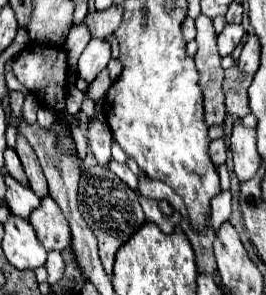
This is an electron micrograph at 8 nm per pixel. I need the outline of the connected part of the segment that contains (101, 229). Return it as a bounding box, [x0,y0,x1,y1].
[79,167,145,277]

